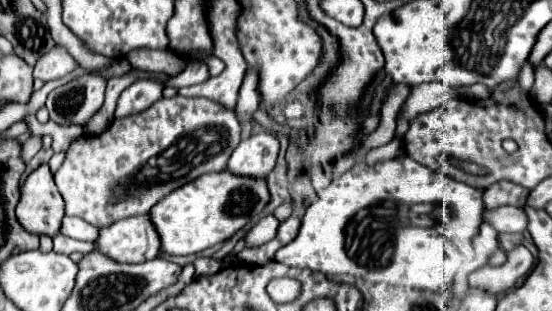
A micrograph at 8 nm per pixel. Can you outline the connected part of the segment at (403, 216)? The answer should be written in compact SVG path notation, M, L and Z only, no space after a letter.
M408 154L404 156L398 156L398 158L392 158L392 160L386 160L386 162L380 162L376 166L366 166L362 160L352 166L346 174L342 174L340 178L332 180L330 186L326 186L324 190L318 190L318 202L312 202L302 218L302 228L298 232L298 236L282 246L278 252L276 252L276 262L280 264L286 264L286 266L294 266L294 268L308 268L308 270L316 270L316 272L322 272L326 276L344 276L344 274L350 274L354 278L366 278L370 282L386 282L390 286L406 286L406 288L416 288L416 290L430 290L430 292L444 292L452 286L452 280L454 280L454 274L456 270L468 260L474 256L474 248L472 248L472 238L476 238L478 234L478 228L482 224L482 214L486 210L484 206L484 188L474 188L474 186L468 186L466 182L460 182L460 180L454 180L450 176L444 176L420 162L416 162L414 158L410 158Z

